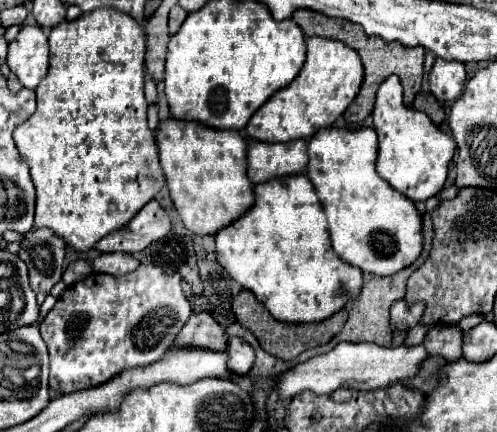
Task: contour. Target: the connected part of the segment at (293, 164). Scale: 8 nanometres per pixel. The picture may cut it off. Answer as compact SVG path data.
M248 140L248 176L254 184L272 178L294 176L306 172L308 140L292 140L288 144L266 144Z

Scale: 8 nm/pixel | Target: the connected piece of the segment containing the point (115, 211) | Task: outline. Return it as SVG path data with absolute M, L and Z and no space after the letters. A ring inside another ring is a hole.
M98 8L92 12L80 14L76 20L60 22L50 32L50 68L48 68L46 78L36 88L36 112L28 120L24 120L20 126L16 126L16 130L14 130L14 142L30 166L30 174L32 174L32 180L36 186L34 228L40 228L40 226L52 228L74 250L86 252L100 238L104 238L112 230L128 224L132 220L132 216L146 202L150 202L154 198L154 194L164 186L164 176L162 176L162 168L158 164L158 150L156 150L154 134L150 132L148 122L146 122L148 102L144 98L144 52L146 52L146 30L140 24L136 24L136 20L132 20L132 16L128 16L126 12L120 12L116 8Z

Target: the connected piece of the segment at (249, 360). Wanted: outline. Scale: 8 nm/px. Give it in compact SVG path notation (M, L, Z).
M228 338L228 368L238 376L246 376L254 364L254 350L242 338Z

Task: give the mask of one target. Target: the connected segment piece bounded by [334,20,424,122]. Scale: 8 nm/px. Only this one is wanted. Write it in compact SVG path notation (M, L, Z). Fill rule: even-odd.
M334 20L334 34L336 36L344 36L344 44L348 48L354 48L364 64L364 82L362 88L356 96L356 100L350 104L350 108L344 112L344 120L346 122L362 122L374 108L374 98L376 98L376 90L378 86L392 74L396 74L402 80L404 86L404 104L410 106L414 96L418 94L420 86L422 86L422 62L424 62L424 48L416 46L416 48L406 48L400 42L390 42L386 44L382 38L378 36L366 36L366 34L356 34L354 36L354 24L348 26L348 22L342 20Z

